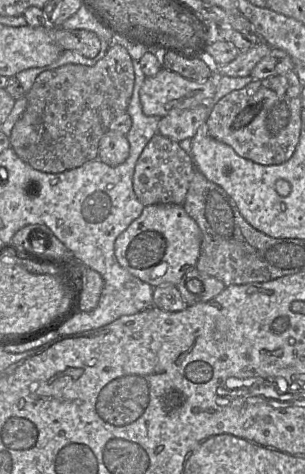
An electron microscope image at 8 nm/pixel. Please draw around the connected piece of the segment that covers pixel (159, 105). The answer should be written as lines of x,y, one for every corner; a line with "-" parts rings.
162,68
156,75
144,80
139,94
142,111
146,116
164,117
172,110
190,109
207,103
214,97
216,90
216,77
204,82
196,82

